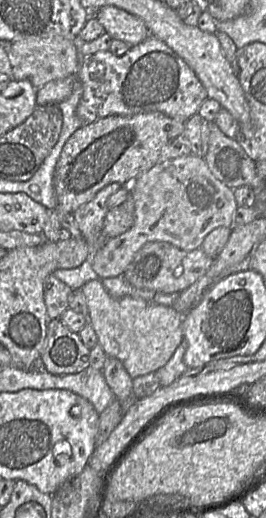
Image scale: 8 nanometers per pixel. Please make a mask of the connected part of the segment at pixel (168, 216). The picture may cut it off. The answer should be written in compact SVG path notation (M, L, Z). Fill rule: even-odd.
M189 154L160 163L135 179L129 189L135 203L132 227L125 233L108 239L99 250L91 254L92 268L100 279L122 276L136 253L147 243L162 241L179 249L192 251L201 248L204 238L212 230L234 226L234 214L238 207L234 190L215 178L203 157Z

